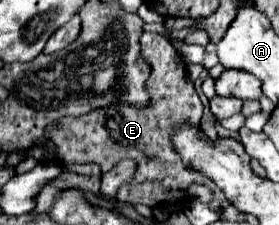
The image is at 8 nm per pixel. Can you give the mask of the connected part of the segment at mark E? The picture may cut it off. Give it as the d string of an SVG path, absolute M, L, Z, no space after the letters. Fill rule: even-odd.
M144 32L140 36L140 48L144 62L150 66L150 78L146 80L148 90L148 106L132 106L132 104L116 104L104 110L92 110L84 116L76 118L60 118L48 126L52 132L52 142L56 146L56 156L64 164L84 164L84 162L98 162L102 172L108 172L116 166L116 162L124 158L146 158L140 164L140 176L134 174L132 182L124 182L120 186L116 198L128 204L146 204L156 206L160 202L186 202L186 188L194 182L208 186L212 192L222 192L210 178L204 178L198 170L184 166L182 158L176 156L172 146L172 134L178 126L188 122L190 126L200 128L202 118L202 102L194 90L192 80L188 78L186 64L172 46L172 42L160 34Z

